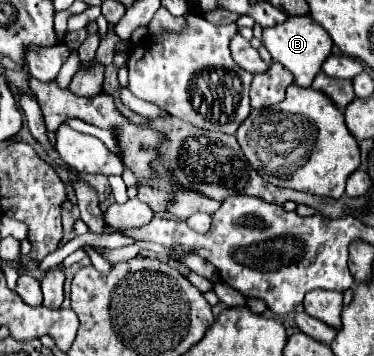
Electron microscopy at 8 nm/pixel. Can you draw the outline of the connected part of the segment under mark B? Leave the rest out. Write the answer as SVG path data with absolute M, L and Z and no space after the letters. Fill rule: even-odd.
M290 16L284 24L264 28L262 32L262 44L272 54L274 62L280 62L284 68L288 68L294 74L294 80L298 86L308 88L314 80L314 76L320 72L324 60L330 56L332 40L326 30L322 30L318 24L310 20L310 16Z

